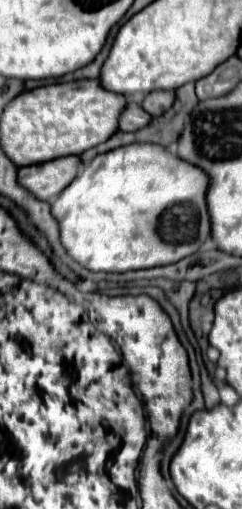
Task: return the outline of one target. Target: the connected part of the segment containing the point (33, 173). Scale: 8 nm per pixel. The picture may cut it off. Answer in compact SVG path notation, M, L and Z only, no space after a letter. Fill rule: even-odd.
M70 155L62 159L54 159L40 165L20 167L18 169L18 183L30 191L36 199L48 201L50 197L56 197L74 177L78 171L80 159Z

